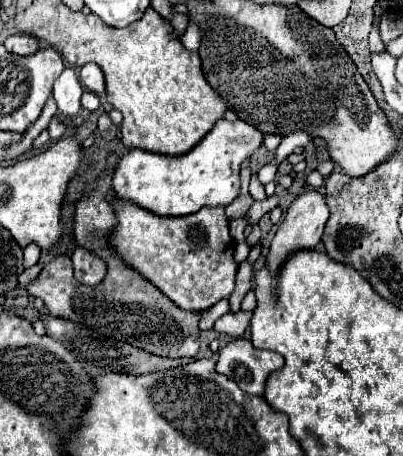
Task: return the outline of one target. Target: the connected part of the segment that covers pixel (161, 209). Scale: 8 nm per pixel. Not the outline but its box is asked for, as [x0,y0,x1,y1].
[111,120,263,216]

